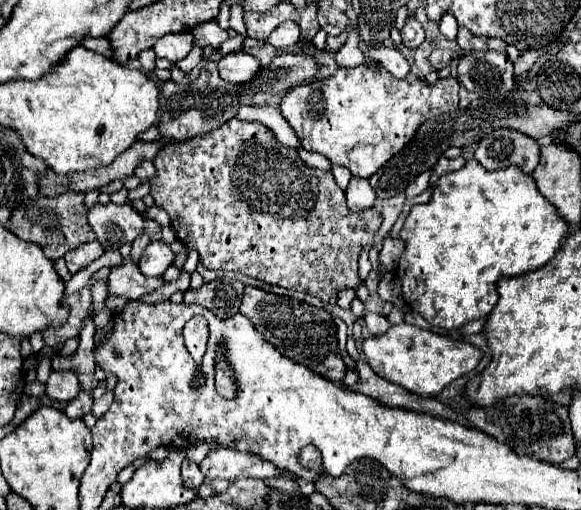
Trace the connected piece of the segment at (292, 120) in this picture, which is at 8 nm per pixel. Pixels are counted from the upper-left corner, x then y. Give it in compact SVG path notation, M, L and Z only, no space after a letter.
M358 65L354 69L338 69L332 77L304 83L286 93L286 97L280 103L280 111L284 119L290 123L290 127L296 131L300 145L306 151L316 151L330 159L330 163L342 165L350 169L352 175L368 179L374 175L386 161L390 161L400 149L408 145L408 141L414 137L416 129L430 117L440 115L444 111L456 111L458 109L458 81L454 77L438 79L436 83L428 85L422 79L408 73L404 79L392 77L386 69L370 69L368 65Z

